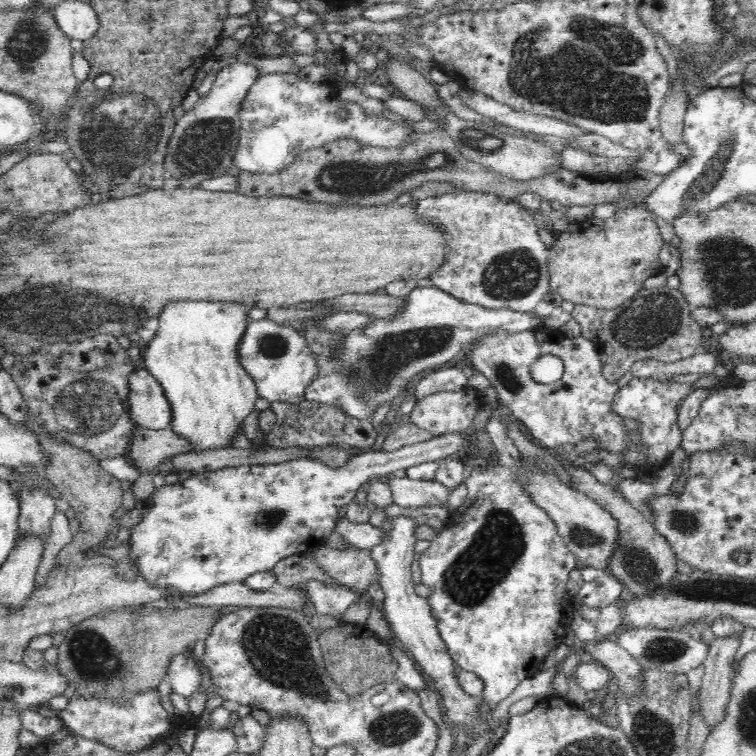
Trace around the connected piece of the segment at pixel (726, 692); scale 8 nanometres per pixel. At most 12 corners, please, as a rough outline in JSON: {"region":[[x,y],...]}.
{"region":[[740,636],[716,638],[698,692],[710,731],[727,718]]}

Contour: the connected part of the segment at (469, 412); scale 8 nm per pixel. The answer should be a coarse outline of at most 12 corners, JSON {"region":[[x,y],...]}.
{"region":[[470,386],[417,400],[411,423],[438,436],[468,430],[484,404]]}

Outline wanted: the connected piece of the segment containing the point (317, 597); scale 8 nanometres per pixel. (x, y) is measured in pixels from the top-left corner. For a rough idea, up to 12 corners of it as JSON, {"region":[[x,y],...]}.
{"region":[[309,579],[306,590],[318,613],[340,619],[357,601],[348,587]]}

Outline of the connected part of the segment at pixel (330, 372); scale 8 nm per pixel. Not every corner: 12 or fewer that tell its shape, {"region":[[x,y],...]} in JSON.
{"region":[[434,285],[318,356],[306,399],[370,417],[485,334],[546,320]]}

